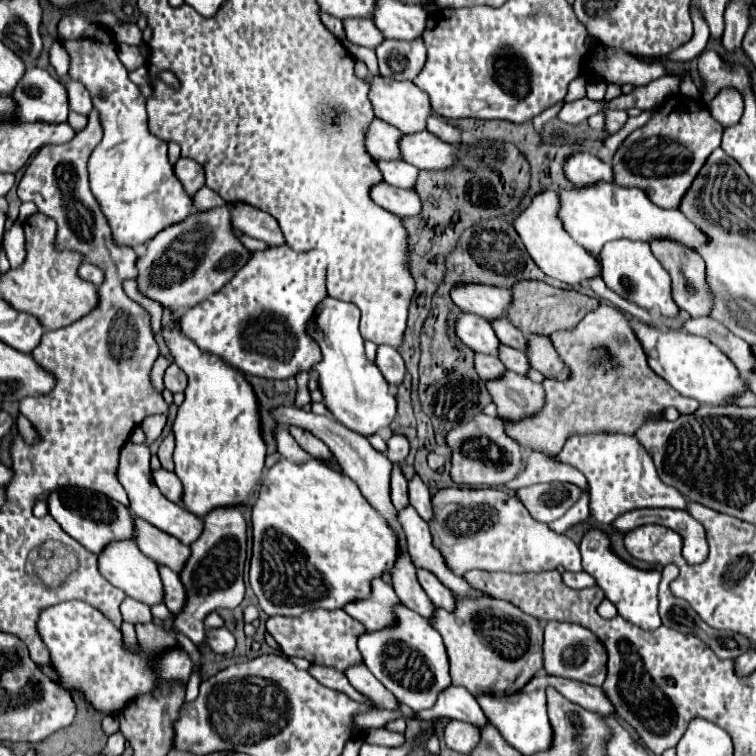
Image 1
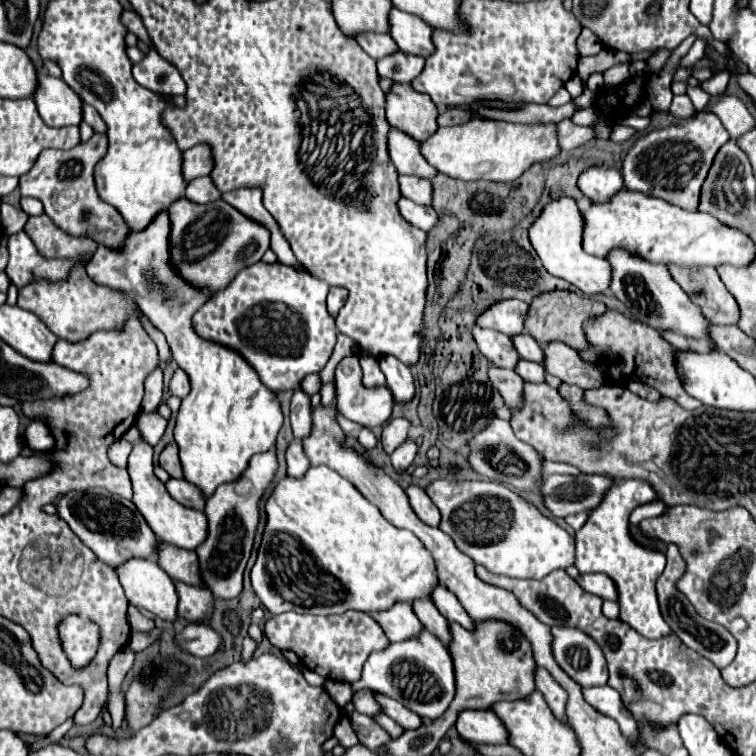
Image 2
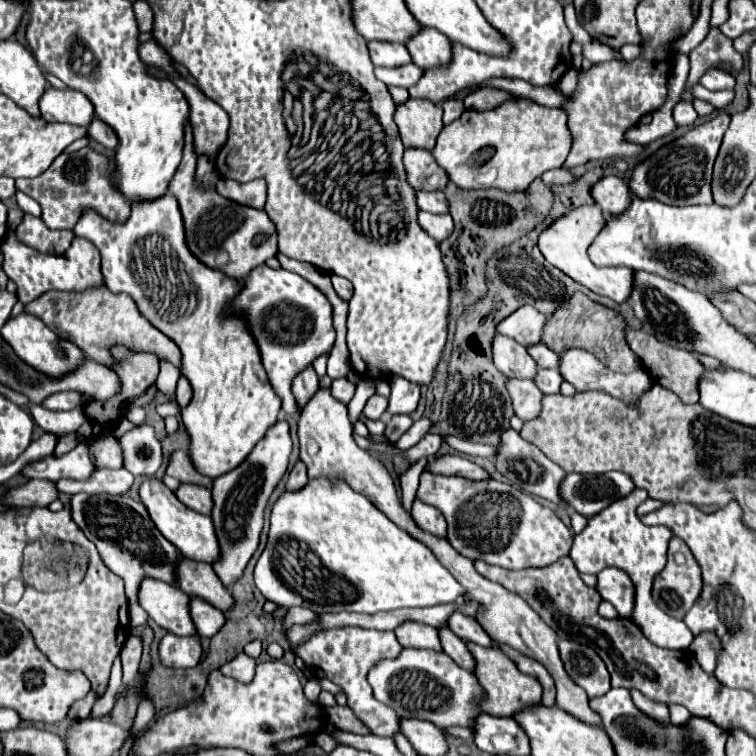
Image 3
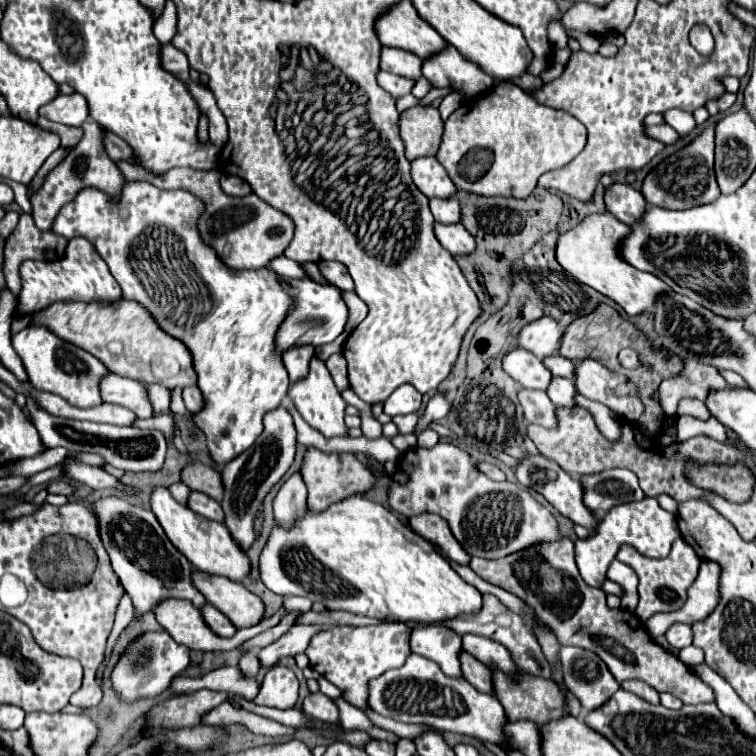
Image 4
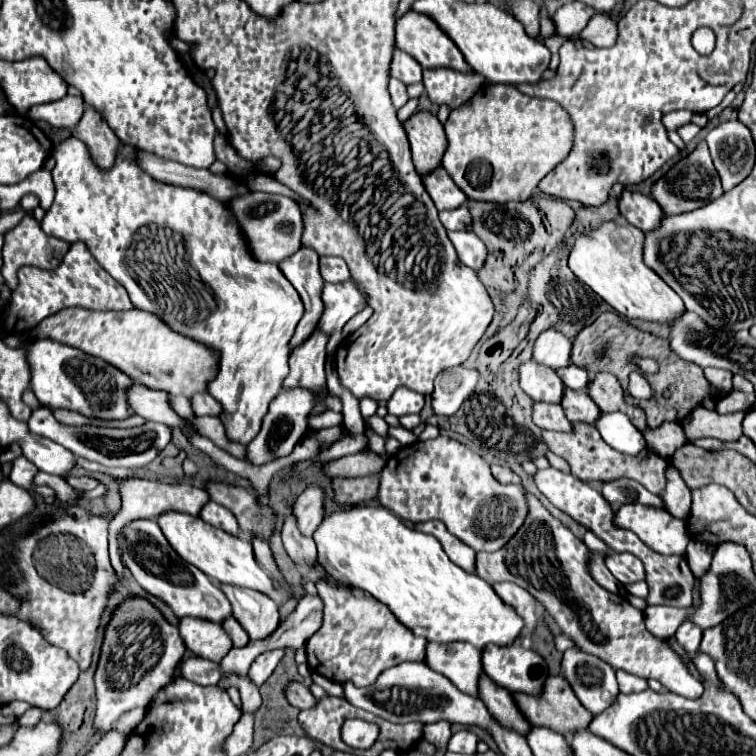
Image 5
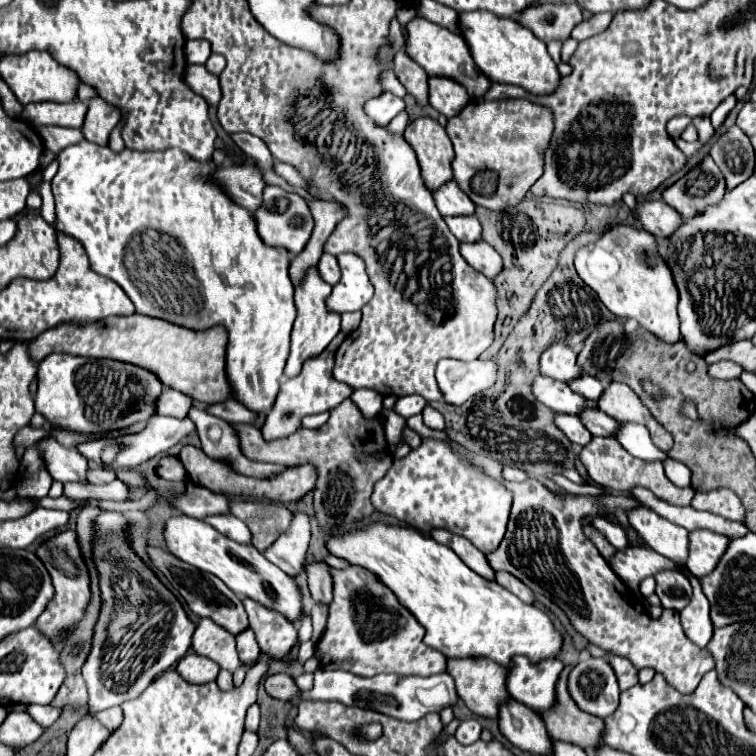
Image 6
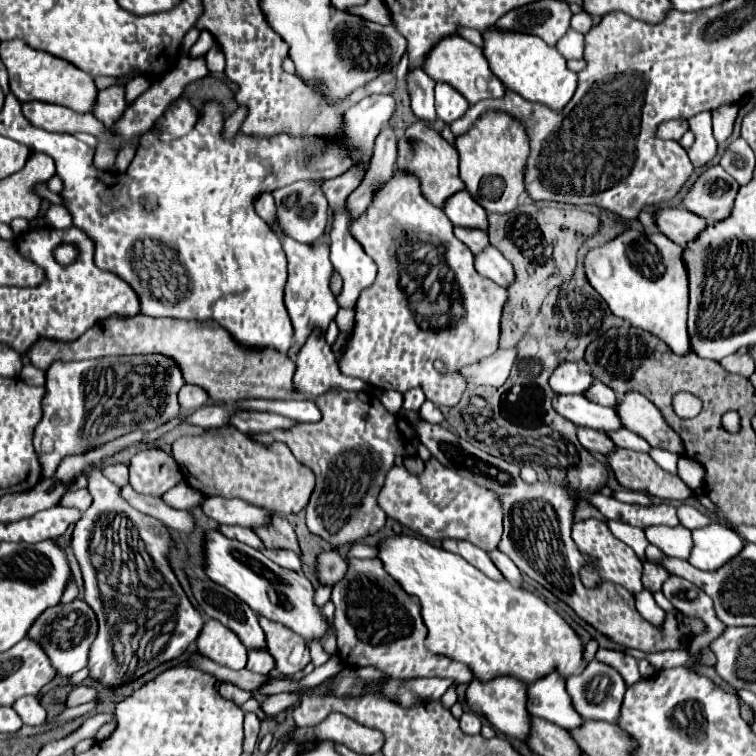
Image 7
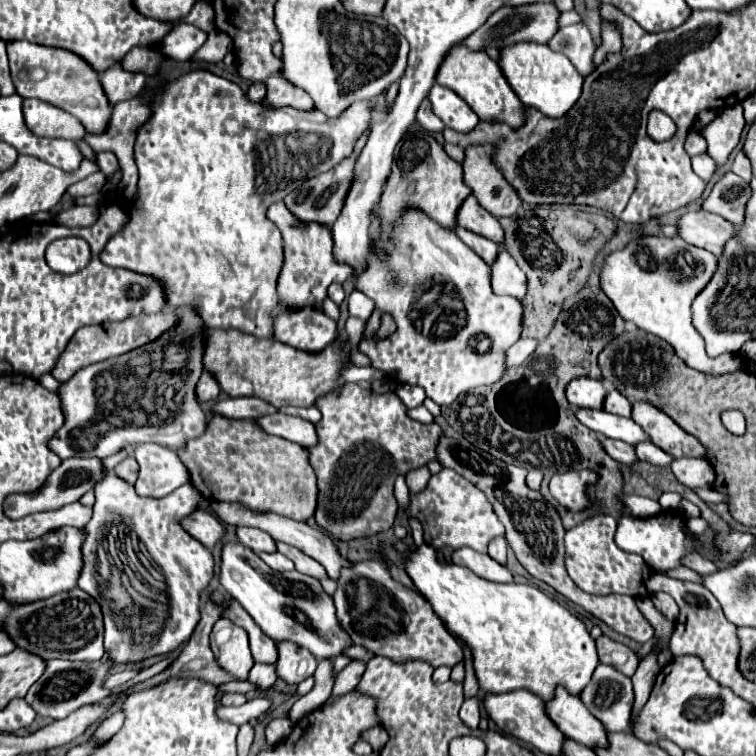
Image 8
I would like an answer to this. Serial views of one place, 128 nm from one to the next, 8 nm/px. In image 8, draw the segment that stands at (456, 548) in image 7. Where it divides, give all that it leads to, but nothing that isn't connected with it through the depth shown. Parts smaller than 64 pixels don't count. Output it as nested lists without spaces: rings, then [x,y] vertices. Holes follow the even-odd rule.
[[[462,546],[452,552],[454,564],[468,566],[474,574],[480,578],[492,580],[492,582],[512,582],[512,574],[506,566],[500,566],[496,560],[492,560],[488,554],[480,554],[468,546]]]

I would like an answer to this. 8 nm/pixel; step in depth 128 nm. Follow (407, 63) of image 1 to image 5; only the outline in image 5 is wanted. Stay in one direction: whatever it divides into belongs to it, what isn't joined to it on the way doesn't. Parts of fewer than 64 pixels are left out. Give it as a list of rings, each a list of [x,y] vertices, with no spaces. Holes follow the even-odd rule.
[[[390,78],[390,82],[388,82],[388,92],[390,92],[390,96],[392,96],[392,104],[394,104],[396,108],[400,108],[400,106],[404,106],[404,104],[408,102],[406,84],[398,82],[396,78]]]

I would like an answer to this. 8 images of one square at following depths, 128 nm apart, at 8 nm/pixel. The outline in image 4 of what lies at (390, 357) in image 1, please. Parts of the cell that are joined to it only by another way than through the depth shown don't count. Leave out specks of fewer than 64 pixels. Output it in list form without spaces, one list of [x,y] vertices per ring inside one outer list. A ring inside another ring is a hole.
[[[404,384],[404,386],[398,386],[388,396],[388,400],[384,400],[384,412],[388,416],[410,414],[410,412],[416,412],[420,408],[420,400],[422,400],[422,394],[414,386]]]

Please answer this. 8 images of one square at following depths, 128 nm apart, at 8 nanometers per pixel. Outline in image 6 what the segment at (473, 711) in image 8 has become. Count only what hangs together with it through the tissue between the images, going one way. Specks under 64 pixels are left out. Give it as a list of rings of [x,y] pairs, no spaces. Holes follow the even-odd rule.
[[[466,720],[466,722],[462,722],[462,724],[458,726],[454,738],[456,738],[460,744],[468,746],[468,744],[474,744],[476,740],[480,740],[480,732],[482,732],[482,728],[480,728],[480,724],[478,724],[476,720]]]

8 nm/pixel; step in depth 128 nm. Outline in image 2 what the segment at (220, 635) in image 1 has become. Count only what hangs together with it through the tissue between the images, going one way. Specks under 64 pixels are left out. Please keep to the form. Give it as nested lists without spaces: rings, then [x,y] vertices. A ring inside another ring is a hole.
[[[190,624],[180,634],[176,634],[176,642],[194,656],[212,656],[222,646],[222,636],[210,624]]]

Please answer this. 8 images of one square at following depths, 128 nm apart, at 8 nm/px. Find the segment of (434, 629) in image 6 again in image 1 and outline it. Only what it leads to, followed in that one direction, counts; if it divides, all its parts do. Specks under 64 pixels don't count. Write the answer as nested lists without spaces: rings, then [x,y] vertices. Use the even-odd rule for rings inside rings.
[[[278,460],[272,468],[268,468],[260,492],[258,492],[258,500],[252,506],[252,560],[250,560],[250,586],[258,598],[258,608],[268,614],[268,616],[300,616],[306,610],[314,610],[314,608],[326,608],[326,610],[334,610],[334,608],[342,608],[346,602],[352,602],[356,598],[368,598],[368,590],[370,590],[370,582],[376,576],[382,576],[384,570],[390,570],[394,564],[394,558],[398,554],[398,542],[396,542],[396,534],[392,534],[392,530],[388,530],[388,524],[380,518],[380,514],[376,514],[376,510],[372,510],[372,506],[366,502],[366,498],[360,494],[360,488],[346,476],[340,472],[334,472],[330,468],[326,468],[322,462],[306,460],[302,464],[294,464],[288,460]]]

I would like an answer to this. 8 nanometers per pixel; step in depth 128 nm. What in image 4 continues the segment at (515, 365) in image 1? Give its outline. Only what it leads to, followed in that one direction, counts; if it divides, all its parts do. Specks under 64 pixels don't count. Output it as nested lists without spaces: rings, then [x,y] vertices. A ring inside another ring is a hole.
[[[552,378],[546,394],[554,406],[574,406],[576,388],[574,382],[568,378]]]

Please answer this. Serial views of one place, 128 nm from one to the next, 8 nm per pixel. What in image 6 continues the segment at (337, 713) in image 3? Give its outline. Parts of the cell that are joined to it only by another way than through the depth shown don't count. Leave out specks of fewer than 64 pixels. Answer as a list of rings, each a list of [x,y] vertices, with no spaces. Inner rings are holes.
[[[288,674],[268,676],[264,680],[264,686],[266,686],[266,692],[272,698],[278,698],[278,700],[284,700],[284,702],[296,702],[300,698],[300,688],[296,686],[294,678],[288,676]]]

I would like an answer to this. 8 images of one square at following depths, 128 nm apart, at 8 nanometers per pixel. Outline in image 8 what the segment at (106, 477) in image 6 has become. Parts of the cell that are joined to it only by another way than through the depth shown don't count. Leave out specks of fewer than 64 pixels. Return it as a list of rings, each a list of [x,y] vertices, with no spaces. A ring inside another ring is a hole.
[[[128,456],[126,460],[122,460],[116,468],[114,474],[126,482],[136,482],[136,460],[132,456]]]

